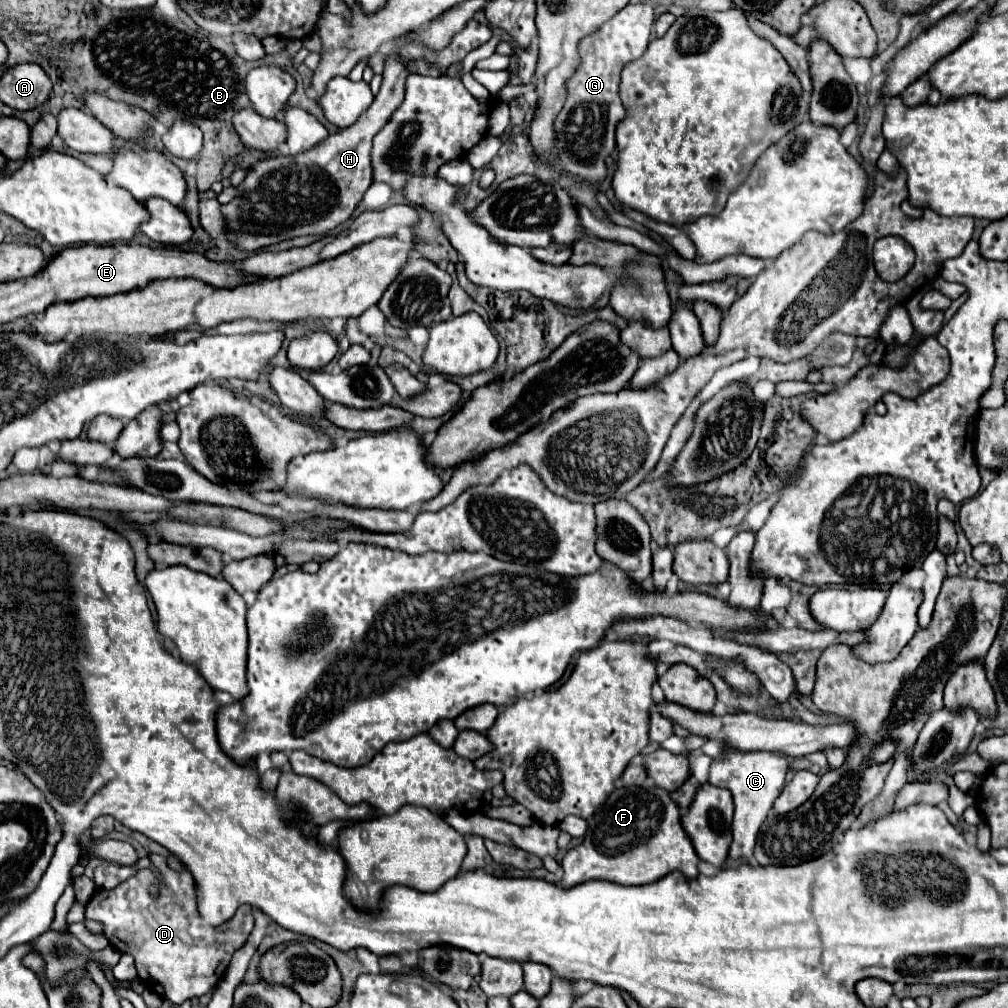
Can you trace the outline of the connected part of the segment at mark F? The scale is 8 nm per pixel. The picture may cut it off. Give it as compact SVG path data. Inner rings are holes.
M652 782L614 790L608 800L596 810L596 820L590 822L584 842L566 852L562 860L562 886L570 888L584 880L608 880L616 884L650 884L666 874L680 870L688 878L698 876L698 856L688 834L682 830L682 814L670 794ZM618 852L618 854L602 854Z

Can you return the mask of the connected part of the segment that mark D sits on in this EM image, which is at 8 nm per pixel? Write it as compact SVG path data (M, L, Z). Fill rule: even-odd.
M150 854L150 860L154 862L154 866L162 872L164 876L164 884L160 884L160 896L158 900L150 898L148 888L150 882L156 882L156 876L152 874L152 870L138 870L134 876L130 876L126 882L118 884L114 890L96 890L94 896L88 902L88 910L86 910L86 920L96 920L104 926L104 934L110 940L110 944L122 952L122 954L130 954L136 960L136 970L138 970L138 978L144 986L148 986L150 990L154 990L160 998L166 998L174 1004L182 1004L184 1000L196 998L206 994L208 990L212 990L218 980L224 976L230 958L234 954L234 950L242 948L244 942L248 940L252 928L254 928L254 916L252 916L252 908L250 906L240 906L234 914L234 918L230 918L230 922L224 922L222 926L214 928L214 926L206 926L196 912L196 894L194 894L194 880L190 876L188 870L176 872L170 870L166 860L162 856Z

